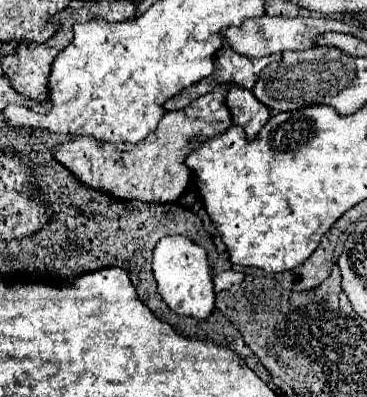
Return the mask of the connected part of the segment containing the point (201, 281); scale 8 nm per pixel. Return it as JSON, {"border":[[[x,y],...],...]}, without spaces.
{"border":[[[171,235],[161,239],[153,253],[153,277],[157,281],[161,299],[177,315],[193,319],[207,319],[211,315],[215,307],[215,293],[213,293],[213,277],[207,265],[207,253],[203,247],[191,243],[191,239],[183,235]]]}

